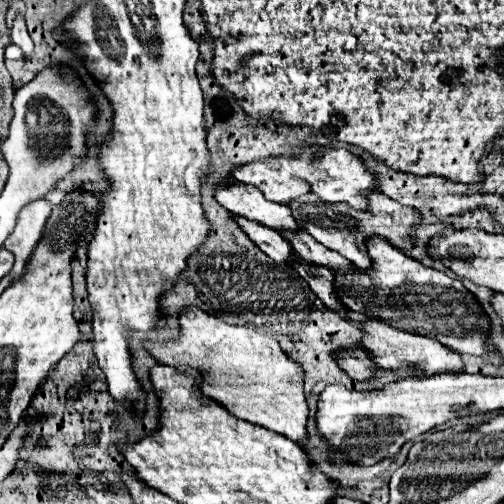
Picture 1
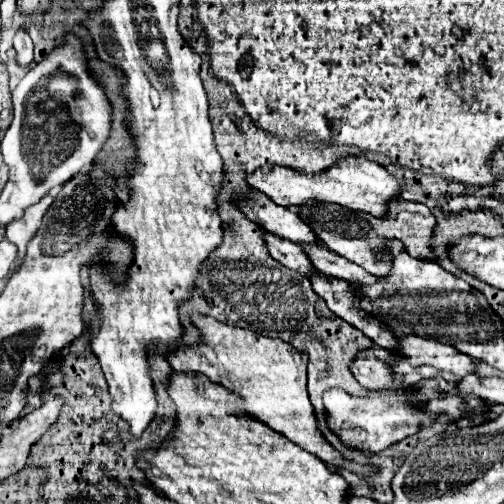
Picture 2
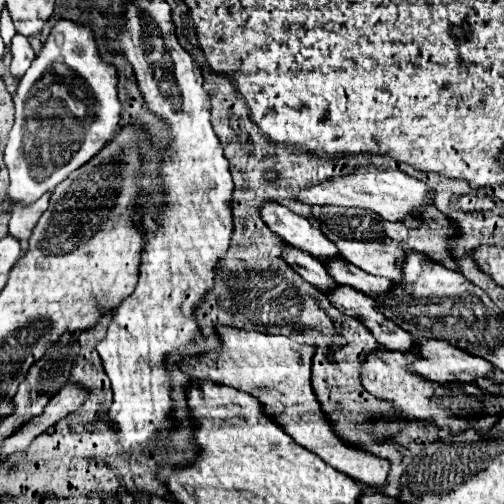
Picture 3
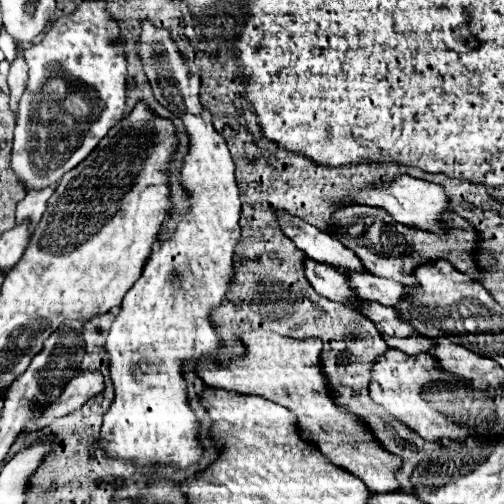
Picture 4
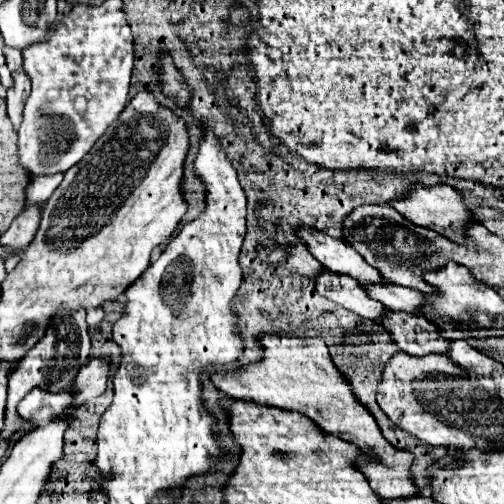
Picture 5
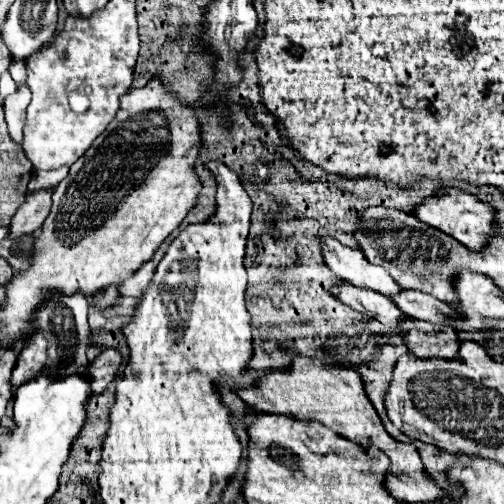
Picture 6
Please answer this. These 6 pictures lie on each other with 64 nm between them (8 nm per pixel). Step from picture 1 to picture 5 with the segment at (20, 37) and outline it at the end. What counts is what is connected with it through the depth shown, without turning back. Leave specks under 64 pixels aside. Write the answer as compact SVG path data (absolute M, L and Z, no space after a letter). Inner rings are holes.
M24 70L14 74L14 86L8 90L6 102L8 102L8 118L14 124L14 130L20 128L22 124L22 112L24 112L24 104L28 100L30 94L30 84L28 84L28 76L24 74Z

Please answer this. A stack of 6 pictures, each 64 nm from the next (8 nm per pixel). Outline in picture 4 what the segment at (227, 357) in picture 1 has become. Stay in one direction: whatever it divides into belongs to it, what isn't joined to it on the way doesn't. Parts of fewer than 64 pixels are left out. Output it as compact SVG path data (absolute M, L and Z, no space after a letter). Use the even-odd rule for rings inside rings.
M254 330L242 334L242 342L248 348L244 356L238 356L224 366L200 364L198 374L208 386L224 388L240 394L262 396L266 400L272 400L292 410L298 418L302 436L306 440L312 440L324 452L324 456L328 456L328 460L360 476L364 484L368 484L372 494L400 492L400 482L396 478L396 472L402 466L402 458L390 454L376 440L376 436L364 424L364 420L360 420L360 416L336 404L336 398L322 370L322 360L320 360L322 340L318 338L296 340L266 330Z

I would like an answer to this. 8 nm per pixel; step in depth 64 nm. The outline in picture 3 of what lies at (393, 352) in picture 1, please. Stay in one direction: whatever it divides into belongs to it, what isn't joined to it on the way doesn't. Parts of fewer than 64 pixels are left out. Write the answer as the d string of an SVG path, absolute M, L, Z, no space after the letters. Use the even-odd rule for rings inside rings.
M416 340L416 344L420 344L416 348L420 359L412 364L410 371L431 381L471 383L494 369L488 360L444 340Z

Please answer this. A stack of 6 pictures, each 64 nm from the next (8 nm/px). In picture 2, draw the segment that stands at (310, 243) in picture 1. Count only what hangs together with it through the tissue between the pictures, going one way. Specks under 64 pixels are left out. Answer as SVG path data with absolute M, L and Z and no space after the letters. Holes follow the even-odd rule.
M320 244L308 246L308 248L304 248L304 252L308 252L312 264L316 264L316 268L320 268L320 272L324 272L330 278L340 278L340 280L346 280L346 282L358 284L358 286L372 286L372 284L380 282L378 276L364 272L364 268L344 260L342 256L338 256L336 252L328 250L328 248L320 248Z

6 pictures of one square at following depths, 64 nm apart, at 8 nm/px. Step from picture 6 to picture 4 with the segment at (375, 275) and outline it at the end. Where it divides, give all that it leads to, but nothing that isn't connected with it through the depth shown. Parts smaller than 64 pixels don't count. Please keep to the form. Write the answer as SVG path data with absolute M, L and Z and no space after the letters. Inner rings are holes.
M278 212L278 218L280 218L280 226L282 226L284 234L288 238L292 238L294 244L302 252L306 252L308 258L328 264L342 272L350 272L350 274L368 272L364 268L364 264L360 262L360 258L352 250L348 250L340 240L336 240L336 236L328 236L326 232L318 230L316 226L312 226L300 218L282 214L282 212Z

